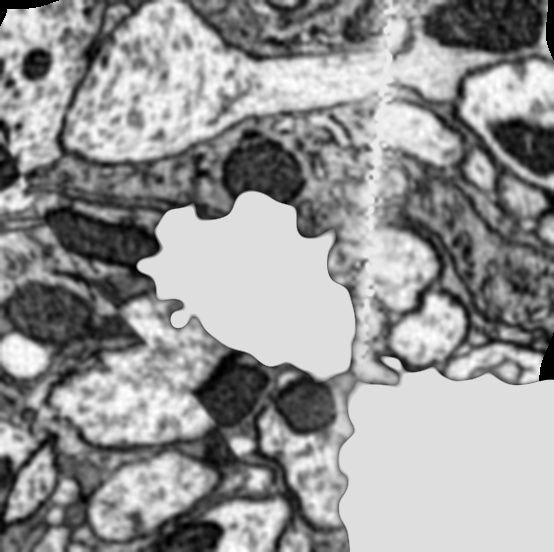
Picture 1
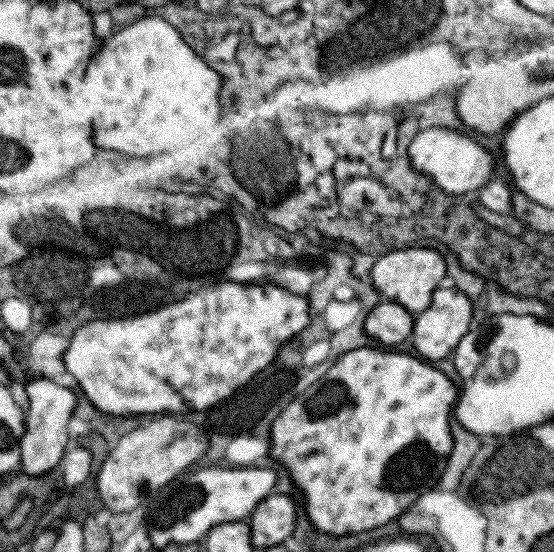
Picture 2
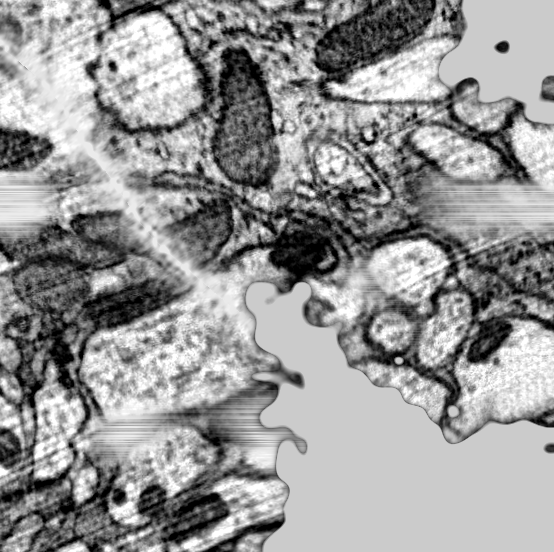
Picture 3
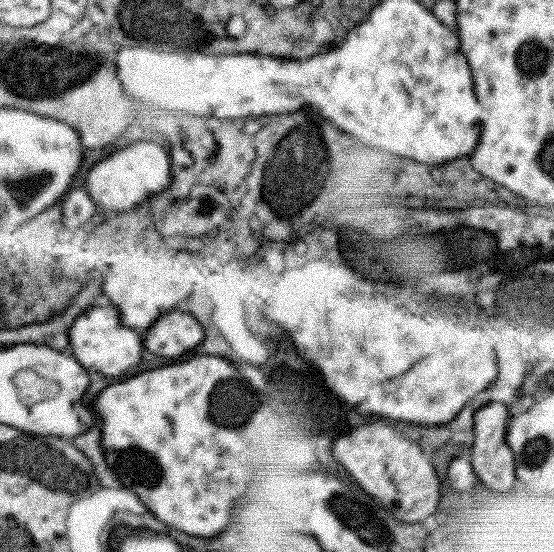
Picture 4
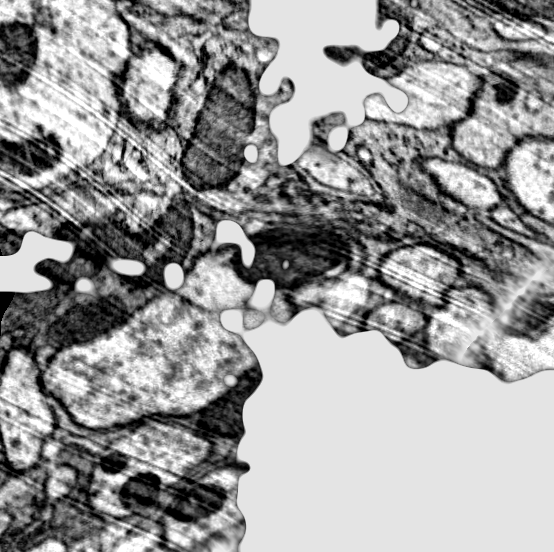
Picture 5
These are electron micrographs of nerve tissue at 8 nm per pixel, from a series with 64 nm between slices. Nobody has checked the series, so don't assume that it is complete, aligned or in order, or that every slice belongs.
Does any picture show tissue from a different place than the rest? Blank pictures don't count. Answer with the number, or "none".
none

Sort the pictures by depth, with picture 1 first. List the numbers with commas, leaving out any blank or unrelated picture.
1, 4, 2, 3, 5

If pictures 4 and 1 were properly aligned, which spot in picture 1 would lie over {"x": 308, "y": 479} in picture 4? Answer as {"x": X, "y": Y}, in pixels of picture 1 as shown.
{"x": 252, "y": 502}

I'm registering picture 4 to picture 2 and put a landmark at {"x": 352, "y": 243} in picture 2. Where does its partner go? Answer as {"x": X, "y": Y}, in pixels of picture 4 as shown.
{"x": 219, "y": 251}

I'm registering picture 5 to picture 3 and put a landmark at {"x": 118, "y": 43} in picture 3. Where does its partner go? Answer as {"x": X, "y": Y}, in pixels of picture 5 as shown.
{"x": 130, "y": 62}

